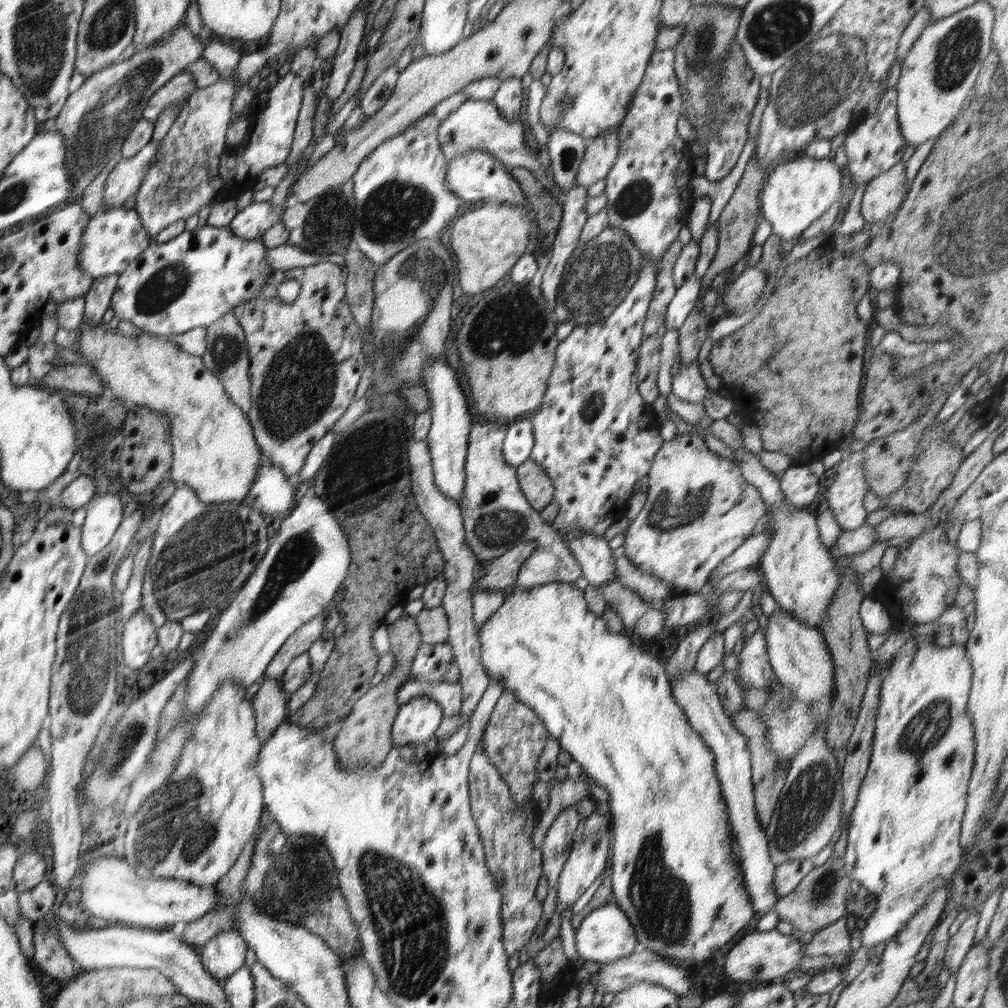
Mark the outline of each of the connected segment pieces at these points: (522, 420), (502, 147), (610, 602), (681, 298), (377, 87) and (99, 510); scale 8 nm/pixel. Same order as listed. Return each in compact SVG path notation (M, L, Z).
M530 415L517 416L510 421L503 442L503 459L510 466L520 466L529 459L534 446L534 435Z
M480 98L480 100L466 100L456 111L446 116L446 119L440 123L436 136L446 161L471 150L485 150L485 152L490 152L490 155L494 155L496 161L504 163L504 166L524 168L540 177L542 181L543 173L538 173L538 169L540 169L538 156L526 146L524 130L525 128L519 120L504 119L504 116L500 115L500 111L496 109L494 102L484 101Z
M608 582L602 589L606 606L622 619L622 630L629 631L634 624L649 612L652 607L645 602L638 601L638 594L622 586L620 583Z
M694 275L677 288L665 312L666 330L679 330L695 307L701 292L701 281Z
M396 64L389 66L376 80L361 98L360 106L364 116L374 115L389 100L394 91L400 71Z
M104 493L86 505L86 517L81 527L83 551L91 558L113 537L124 518L124 505L118 495Z

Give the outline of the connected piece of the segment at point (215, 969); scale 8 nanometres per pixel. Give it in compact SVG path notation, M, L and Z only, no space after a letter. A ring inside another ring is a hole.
M237 931L221 932L211 938L202 948L201 965L223 982L242 965L248 946Z

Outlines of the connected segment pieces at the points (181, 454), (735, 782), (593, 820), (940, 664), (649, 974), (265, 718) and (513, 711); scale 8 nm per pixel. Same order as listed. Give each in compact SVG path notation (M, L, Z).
M81 322L77 328L82 334L78 352L94 362L94 365L90 366L100 376L105 388L110 388L115 397L124 402L132 401L138 406L147 406L168 416L171 422L173 446L170 480L174 484L184 482L185 485L193 488L196 496L205 503L244 500L261 467L262 452L255 441L247 415L230 400L224 390L224 384L204 366L200 356L192 356L184 352L175 343L167 341L166 337L150 333L146 335L144 331L143 335L136 337L136 333L122 335L118 330L108 333L106 329L106 324L91 326Z
M693 668L689 672L681 672L675 676L675 680L671 682L672 694L676 699L686 716L690 727L692 727L710 747L715 756L715 771L717 779L721 786L721 793L727 802L727 811L729 814L729 823L731 824L731 832L734 835L734 846L739 852L741 868L743 871L743 886L745 891L751 898L751 905L754 913L758 913L761 917L775 908L777 896L775 893L774 877L776 865L769 856L769 844L765 833L765 828L759 823L755 811L755 800L753 793L753 782L751 779L751 754L747 749L747 738L732 727L731 720L726 716L722 703L720 702L717 689L714 683L711 683L706 674L700 674Z
M592 813L586 820L581 820L577 826L571 844L570 854L560 873L557 887L557 909L555 919L568 907L572 908L574 902L586 892L586 889L602 874L610 858L610 836L612 834L612 820L605 815Z
M953 642L952 646L948 646L948 648L937 648L935 644L932 644L926 646L926 648L916 650L916 653L912 656L910 654L900 654L898 658L893 659L890 668L888 668L888 674L883 677L878 713L876 713L875 719L870 764L860 785L856 804L847 824L847 847L843 858L845 871L849 878L858 880L870 892L871 896L877 898L877 909L867 918L867 923L863 923L864 929L861 931L861 946L868 949L875 944L880 944L880 942L892 940L892 937L904 928L904 925L914 916L914 913L920 910L924 903L927 903L928 897L935 890L950 886L952 876L962 864L966 850L962 849L960 844L961 824L966 810L968 783L975 763L975 731L973 730L971 717L967 712L972 675L973 670L970 661L966 659L965 646Z
M635 950L632 954L623 956L618 960L598 963L601 965L598 975L594 977L590 975L589 977L590 982L595 986L595 992L604 991L605 993L612 992L616 994L628 990L644 980L652 984L661 984L674 994L678 994L678 998L684 997L693 991L693 984L690 984L690 977L686 975L684 969L676 967L672 962L665 960L651 950Z
M265 674L260 681L260 688L250 701L256 717L256 734L263 745L276 728L286 722L287 705L279 680Z
M503 691L481 738L483 752L506 781L516 804L525 802L531 796L535 784L539 782L537 764L549 737L542 720L526 705L511 692Z

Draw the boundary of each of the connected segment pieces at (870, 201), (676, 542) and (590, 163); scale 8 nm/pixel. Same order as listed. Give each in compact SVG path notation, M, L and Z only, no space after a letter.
M901 161L867 184L861 202L866 222L889 221L907 195L906 164Z
M691 432L684 433L683 435L677 434L672 440L664 441L664 444L661 444L656 456L652 459L651 467L647 474L647 499L640 509L640 512L631 520L631 523L625 530L625 539L623 542L624 554L630 559L630 562L637 566L640 573L654 575L656 579L660 579L664 581L664 583L672 585L676 594L699 593L700 589L707 584L710 573L752 535L752 530L754 530L756 522L768 511L764 501L761 499L761 494L758 492L758 489L753 484L748 484L748 481L743 477L741 466L734 465L732 460L719 457L716 453L710 451L710 449L706 447L704 441L705 439Z
M619 129L602 133L587 141L585 156L576 174L575 186L589 188L592 184L606 179L620 154L619 148Z

